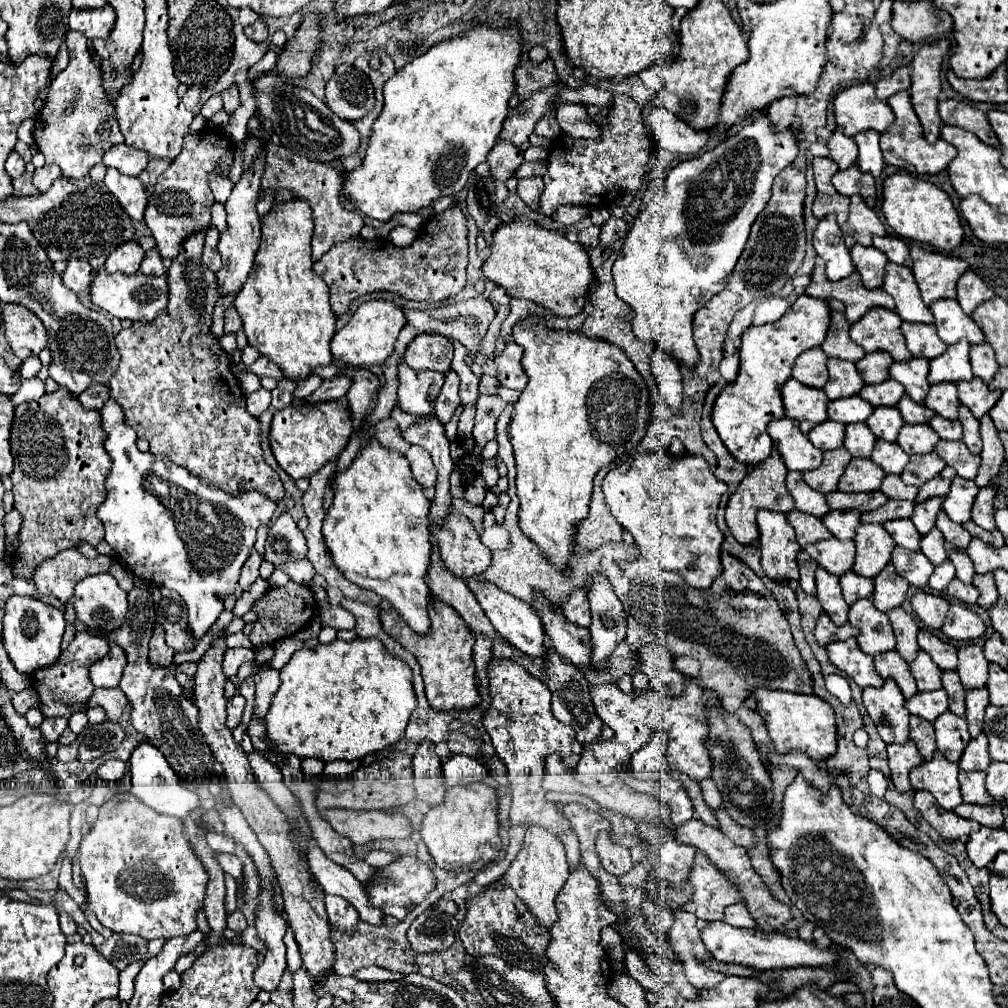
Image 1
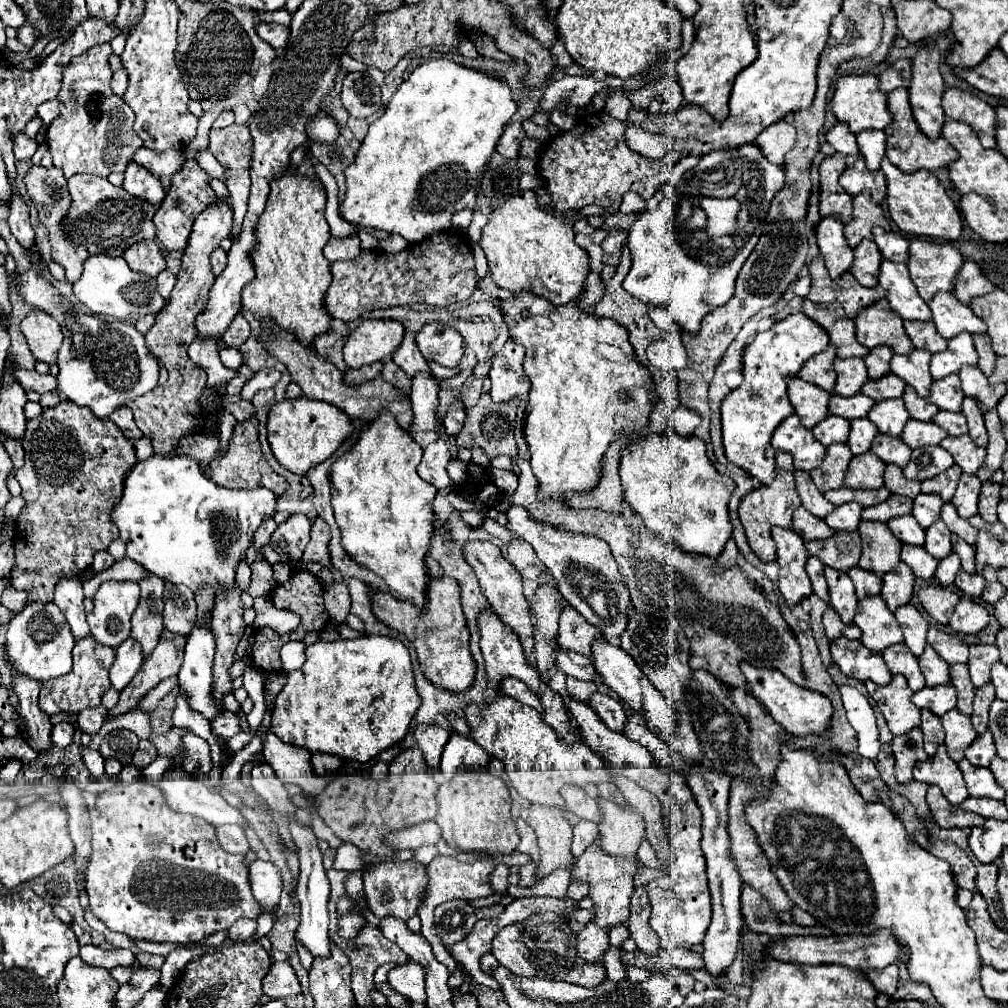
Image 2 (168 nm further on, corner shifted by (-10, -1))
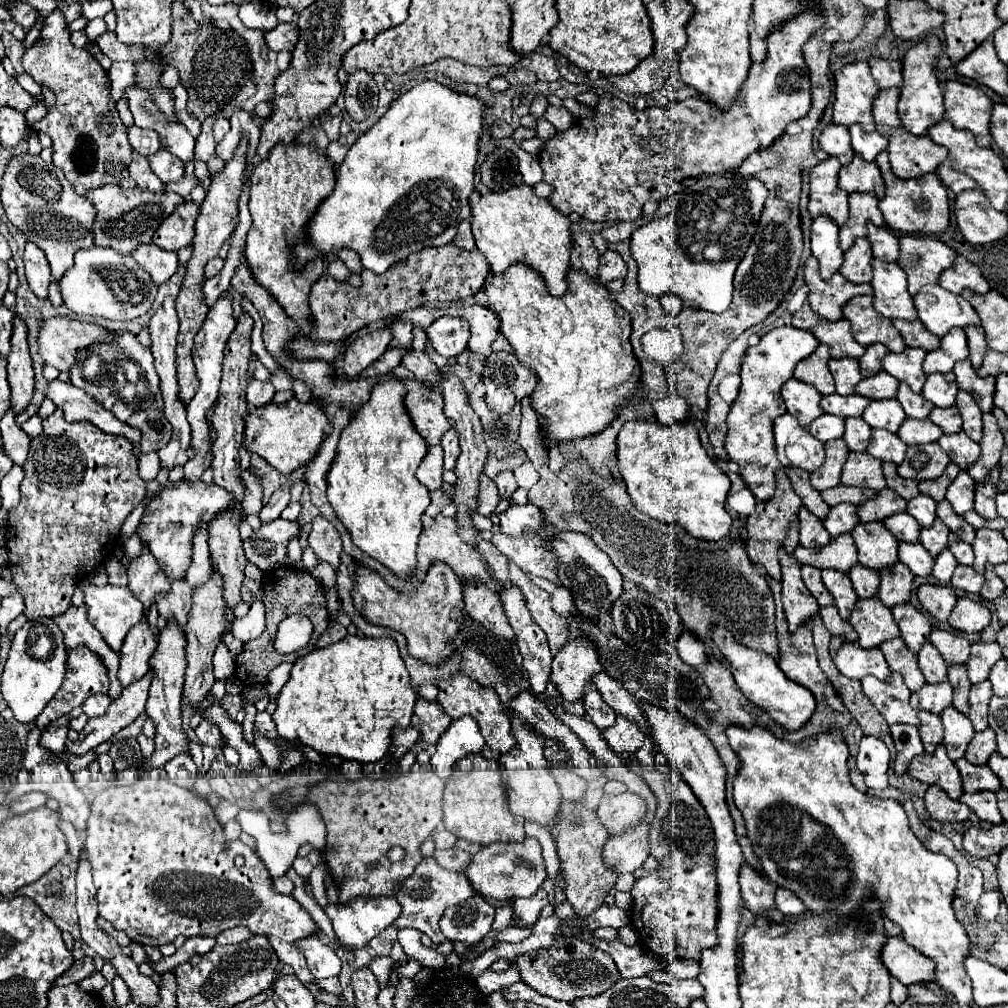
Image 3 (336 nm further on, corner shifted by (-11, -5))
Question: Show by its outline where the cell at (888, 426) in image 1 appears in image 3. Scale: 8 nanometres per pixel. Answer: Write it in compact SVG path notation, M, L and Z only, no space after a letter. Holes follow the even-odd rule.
M887 399L887 401L871 401L867 409L863 411L863 419L873 427L873 429L887 429L891 433L897 433L901 423L905 421L905 411L899 405L897 399Z

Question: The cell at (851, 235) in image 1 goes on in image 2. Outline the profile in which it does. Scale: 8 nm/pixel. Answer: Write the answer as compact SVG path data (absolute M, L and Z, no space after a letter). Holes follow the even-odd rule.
M862 191L854 197L854 217L844 227L844 235L850 247L856 247L862 239L872 239L872 227L890 229L890 223L884 217L884 211L878 203L870 201L870 193Z

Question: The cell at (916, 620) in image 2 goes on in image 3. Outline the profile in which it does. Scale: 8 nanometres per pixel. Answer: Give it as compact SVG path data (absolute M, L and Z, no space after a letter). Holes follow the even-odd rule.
M901 603L893 607L893 617L901 629L901 639L907 643L907 647L913 653L919 653L923 643L929 639L931 621L909 603Z

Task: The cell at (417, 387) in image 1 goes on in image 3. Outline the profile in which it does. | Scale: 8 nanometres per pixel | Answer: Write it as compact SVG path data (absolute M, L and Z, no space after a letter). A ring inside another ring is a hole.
M395 321L395 325L389 325L389 329L393 333L391 347L405 349L409 353L411 343L413 343L413 325L409 321Z

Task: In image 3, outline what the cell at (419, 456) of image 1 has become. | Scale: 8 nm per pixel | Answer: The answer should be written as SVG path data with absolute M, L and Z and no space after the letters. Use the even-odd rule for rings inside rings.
M431 445L429 453L425 455L423 463L417 469L417 479L429 491L435 491L435 489L443 487L441 475L443 475L443 449L441 449L441 445Z

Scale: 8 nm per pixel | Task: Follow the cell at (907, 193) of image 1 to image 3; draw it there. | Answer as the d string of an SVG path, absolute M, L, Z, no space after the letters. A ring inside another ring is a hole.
M887 151L879 153L875 163L881 169L881 175L885 179L885 197L879 201L879 209L885 217L885 223L903 233L921 233L921 235L935 235L935 233L945 233L949 229L949 199L947 199L947 189L939 181L935 173L927 173L919 179L899 179L893 175L887 159Z

